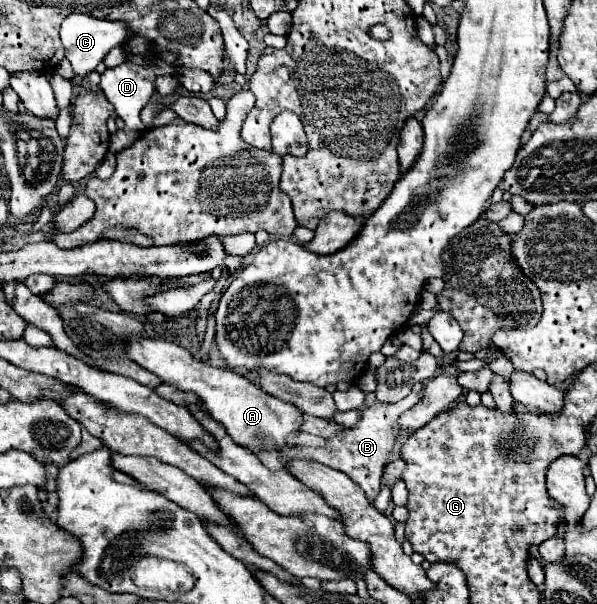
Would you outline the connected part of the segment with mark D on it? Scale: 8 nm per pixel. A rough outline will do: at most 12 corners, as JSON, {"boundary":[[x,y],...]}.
{"boundary":[[131,61],[101,75],[105,97],[125,121],[109,151],[119,153],[145,131],[139,113],[155,91],[149,65]]}

